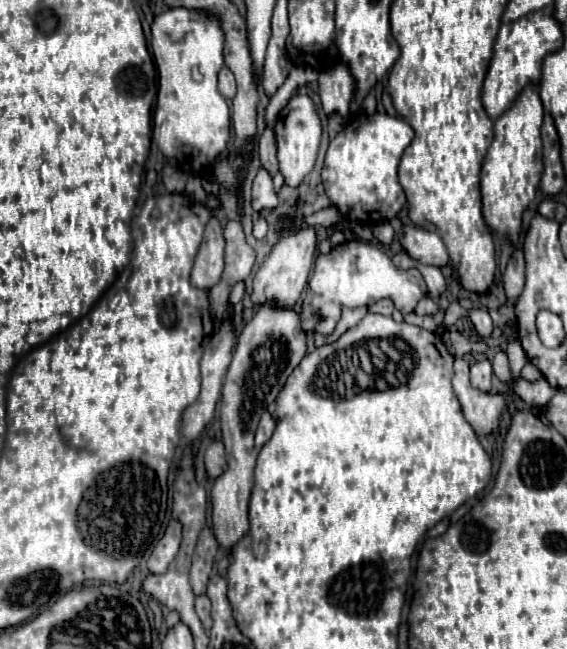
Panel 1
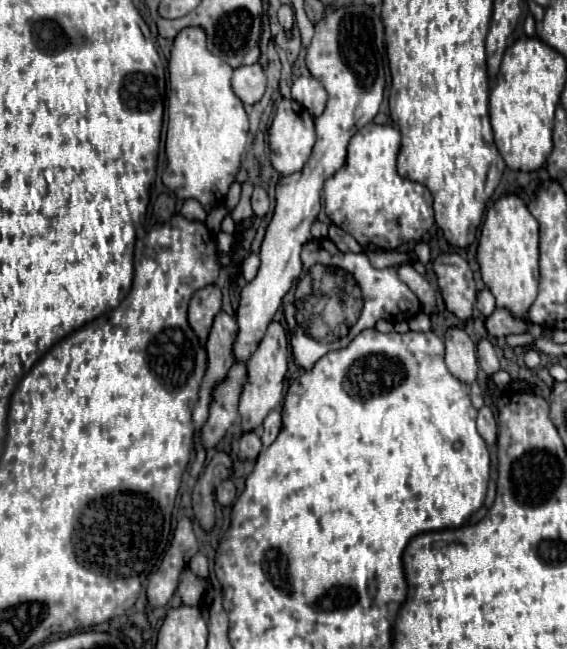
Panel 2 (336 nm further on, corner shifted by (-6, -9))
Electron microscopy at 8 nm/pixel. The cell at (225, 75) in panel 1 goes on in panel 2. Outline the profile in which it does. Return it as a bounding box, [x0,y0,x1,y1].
[233,64,265,104]

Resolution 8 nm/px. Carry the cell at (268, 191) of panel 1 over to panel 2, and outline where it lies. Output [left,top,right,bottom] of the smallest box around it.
[251,186,269,216]

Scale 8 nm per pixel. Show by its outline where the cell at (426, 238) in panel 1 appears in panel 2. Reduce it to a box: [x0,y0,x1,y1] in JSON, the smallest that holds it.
[433,254,477,318]

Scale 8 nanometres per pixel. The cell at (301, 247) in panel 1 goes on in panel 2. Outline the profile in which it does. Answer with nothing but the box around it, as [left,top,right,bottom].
[239,322,289,432]

